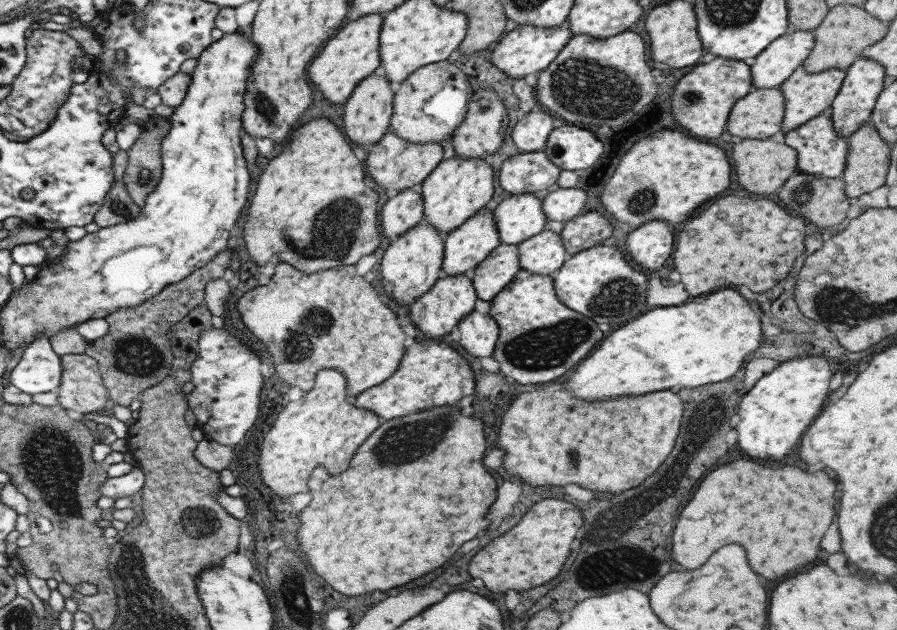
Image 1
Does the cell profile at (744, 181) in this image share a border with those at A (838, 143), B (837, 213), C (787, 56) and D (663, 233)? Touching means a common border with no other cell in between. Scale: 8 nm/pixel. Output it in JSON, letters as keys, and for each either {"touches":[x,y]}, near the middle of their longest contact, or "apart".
{"A":{"touches":[795,154]},"B":{"touches":[788,177]},"C":"apart","D":"apart"}

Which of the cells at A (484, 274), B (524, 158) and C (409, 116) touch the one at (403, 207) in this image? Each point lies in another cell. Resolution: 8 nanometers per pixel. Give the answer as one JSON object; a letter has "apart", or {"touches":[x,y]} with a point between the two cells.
{"A":"apart","B":"apart","C":"apart"}

